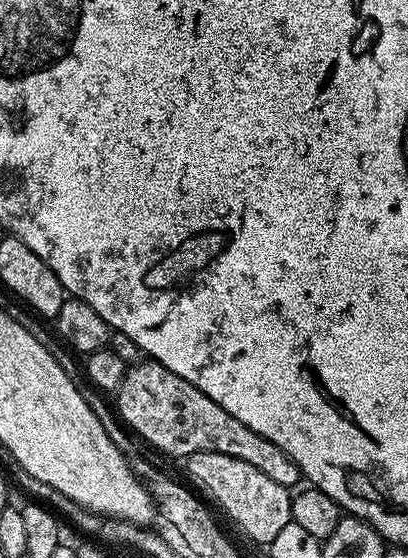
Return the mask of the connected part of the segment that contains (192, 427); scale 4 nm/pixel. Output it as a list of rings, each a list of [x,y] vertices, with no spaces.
[[[141,359],[135,364],[129,364],[114,397],[121,419],[142,440],[149,441],[154,448],[172,457],[186,459],[202,451],[234,455],[234,459],[242,459],[242,463],[254,463],[254,467],[274,479],[274,483],[289,487],[301,484],[300,468],[294,459],[290,459],[290,455],[286,455],[286,451],[282,451],[282,447],[278,447],[278,443],[258,435],[258,431],[250,431],[242,419],[234,419],[234,415],[214,403],[210,395],[198,391],[194,383],[186,383],[186,379],[174,375],[174,371],[162,367],[159,361]]]

